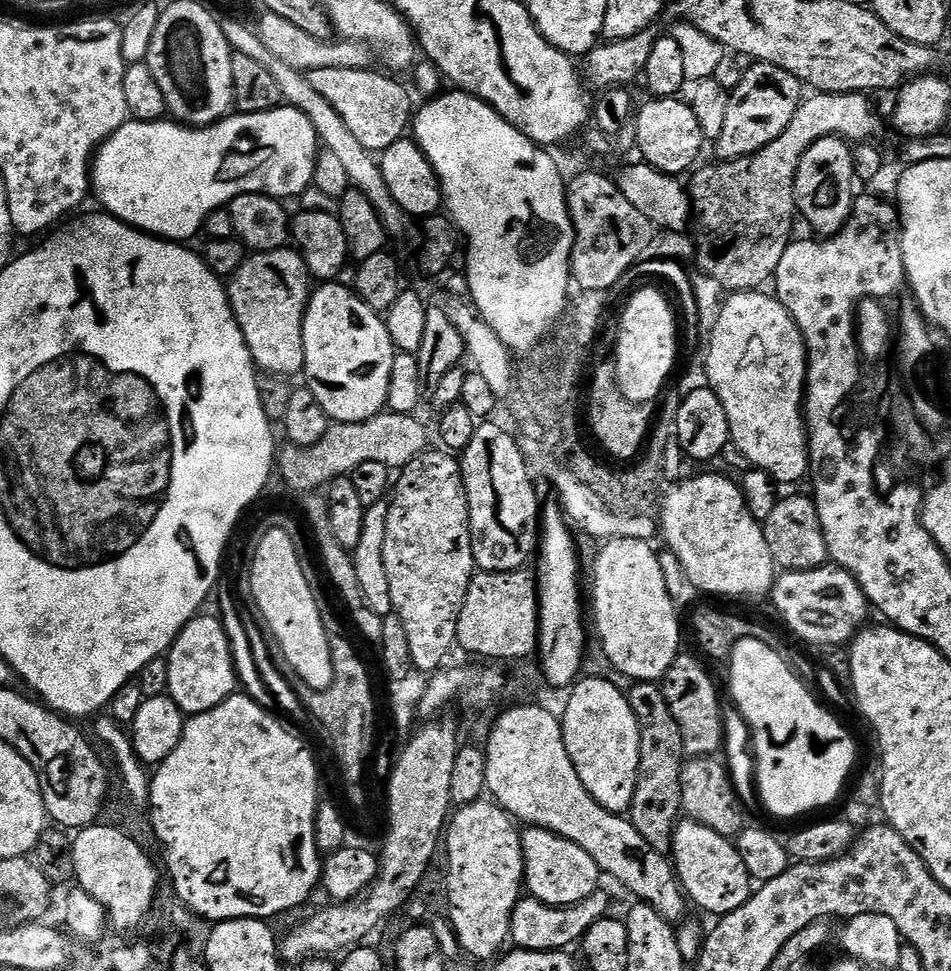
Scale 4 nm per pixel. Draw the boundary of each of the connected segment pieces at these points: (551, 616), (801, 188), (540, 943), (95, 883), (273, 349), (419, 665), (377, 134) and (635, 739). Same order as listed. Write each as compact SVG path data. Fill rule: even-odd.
M553 502L548 509L543 509L542 527L538 532L540 630L548 634L551 628L556 628L556 636L560 640L566 639L571 632L576 636L584 632L584 612L580 609L580 560L576 557L576 544L567 527L569 525L559 503Z
M823 136L816 140L799 163L795 178L797 213L817 231L819 237L835 236L851 216L856 196L855 170L853 147L839 136Z
M604 890L590 894L581 904L566 908L554 908L541 900L521 898L512 911L512 930L510 940L517 949L525 952L559 952L571 949L571 944L579 945L590 926L605 919L608 912L608 896Z
M97 822L75 833L74 877L81 889L103 905L112 928L130 930L149 917L160 876L150 860L151 855L118 826L112 826Z
M288 251L262 252L249 257L226 284L232 313L236 315L238 326L246 338L246 346L250 350L253 362L261 373L272 372L268 374L276 378L299 377L304 371L302 330L304 329L304 311L308 309L310 277L299 251Z
M425 450L420 455L406 465L399 473L398 479L394 484L394 491L390 496L388 504L388 517L386 518L386 546L382 550L382 558L386 562L386 578L390 582L390 602L392 603L392 611L402 622L402 626L406 626L406 638L410 638L410 658L412 659L412 667L417 673L432 674L439 669L445 667L444 659L448 656L451 648L457 647L456 631L458 630L458 618L460 611L464 605L464 599L468 593L468 587L472 581L474 573L477 571L474 562L474 550L471 549L471 522L468 520L468 502L467 494L464 489L463 478L461 476L461 461L455 455L449 454L447 451L432 452L433 450Z
M314 69L307 79L323 98L338 112L338 115L366 151L382 154L394 142L405 139L413 115L412 100L408 92L396 80L391 80L383 71L369 69Z
M584 676L574 684L560 718L563 741L582 784L600 806L616 815L627 813L633 802L641 762L641 730L627 695L614 684Z

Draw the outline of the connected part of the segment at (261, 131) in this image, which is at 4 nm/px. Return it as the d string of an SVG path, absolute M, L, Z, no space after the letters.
M281 106L271 108L269 112L241 112L239 114L229 114L215 124L207 127L189 127L179 122L169 122L167 119L154 121L142 121L135 118L129 119L112 136L109 136L103 144L100 145L93 161L90 173L90 188L100 199L100 204L105 213L116 217L117 220L124 221L134 228L139 228L141 232L148 233L149 236L163 238L169 242L188 242L188 239L196 231L205 227L205 220L212 212L223 209L232 203L234 198L245 196L246 194L260 193L261 196L275 196L285 198L284 196L300 196L313 183L313 168L309 165L310 143L307 142L307 125L310 120L303 121L302 114L296 108Z

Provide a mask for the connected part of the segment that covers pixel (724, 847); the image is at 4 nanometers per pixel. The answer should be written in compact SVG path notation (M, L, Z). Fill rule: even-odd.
M681 819L672 839L671 855L674 857L674 871L685 897L692 900L704 912L713 912L719 918L746 906L752 897L754 881L740 857L740 851L729 837L718 834L697 820Z

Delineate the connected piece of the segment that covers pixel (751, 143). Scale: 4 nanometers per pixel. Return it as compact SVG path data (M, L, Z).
M756 62L745 71L738 86L730 92L728 113L724 120L722 134L716 141L721 159L735 160L738 157L751 156L758 149L765 148L770 142L782 135L786 127L796 117L800 109L802 81L773 64Z

